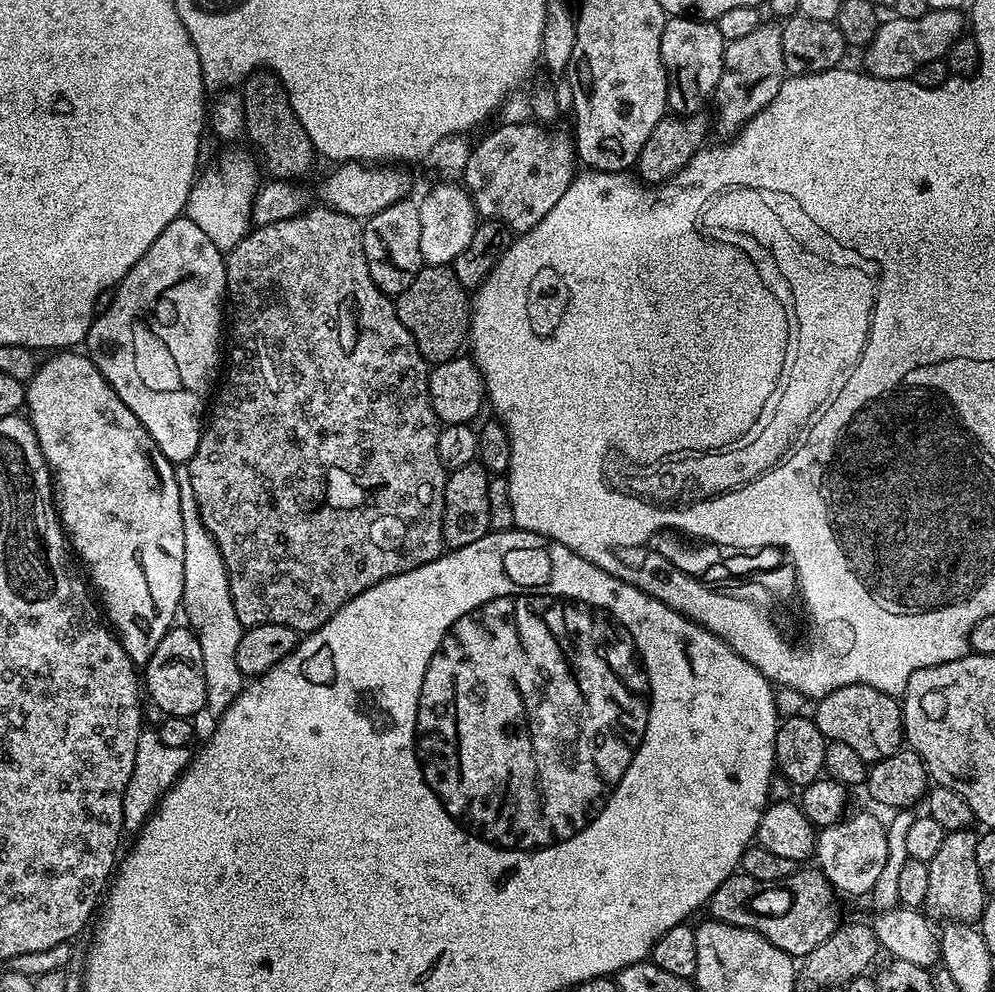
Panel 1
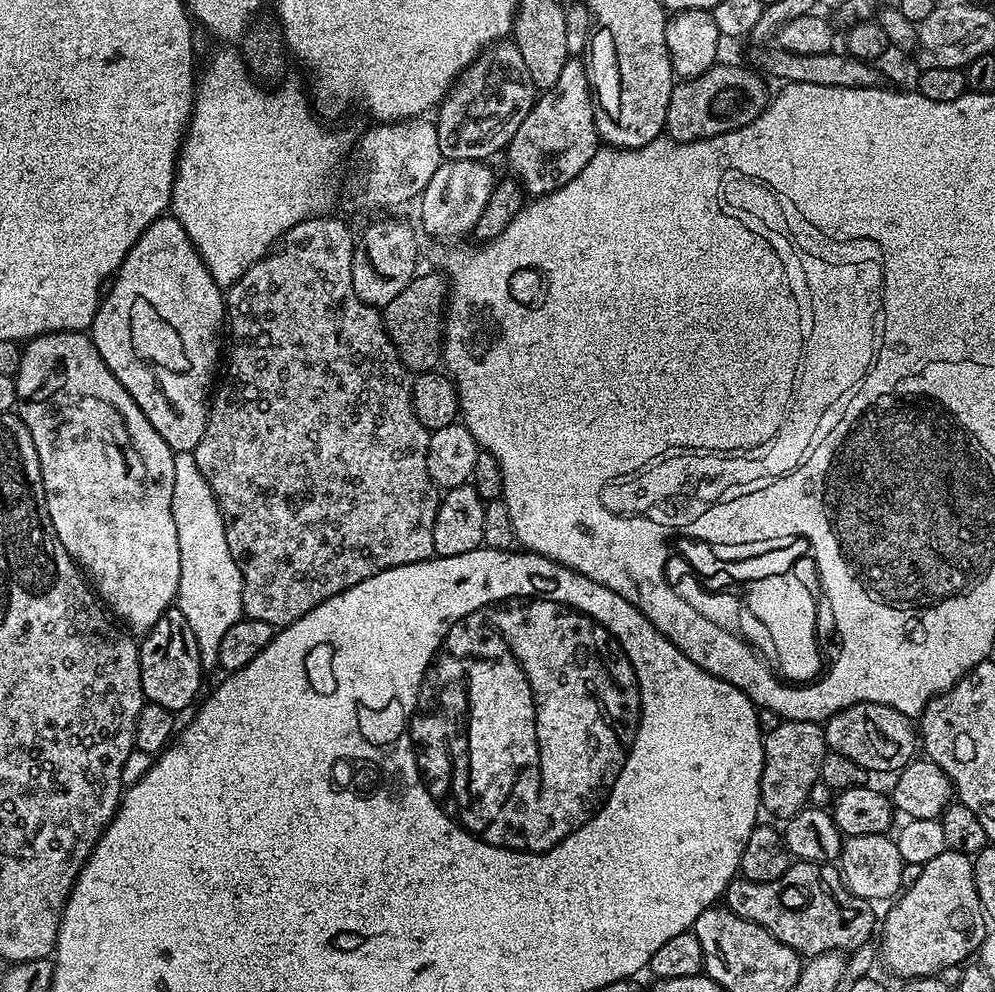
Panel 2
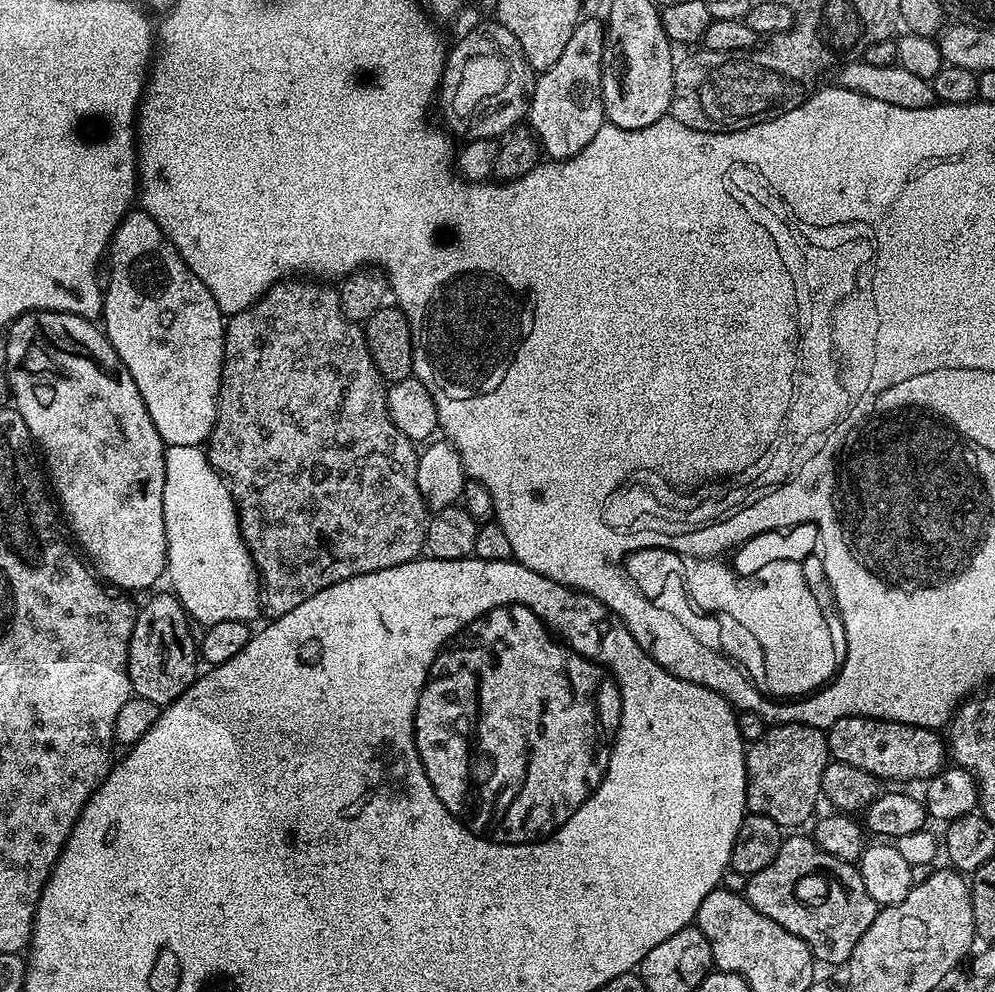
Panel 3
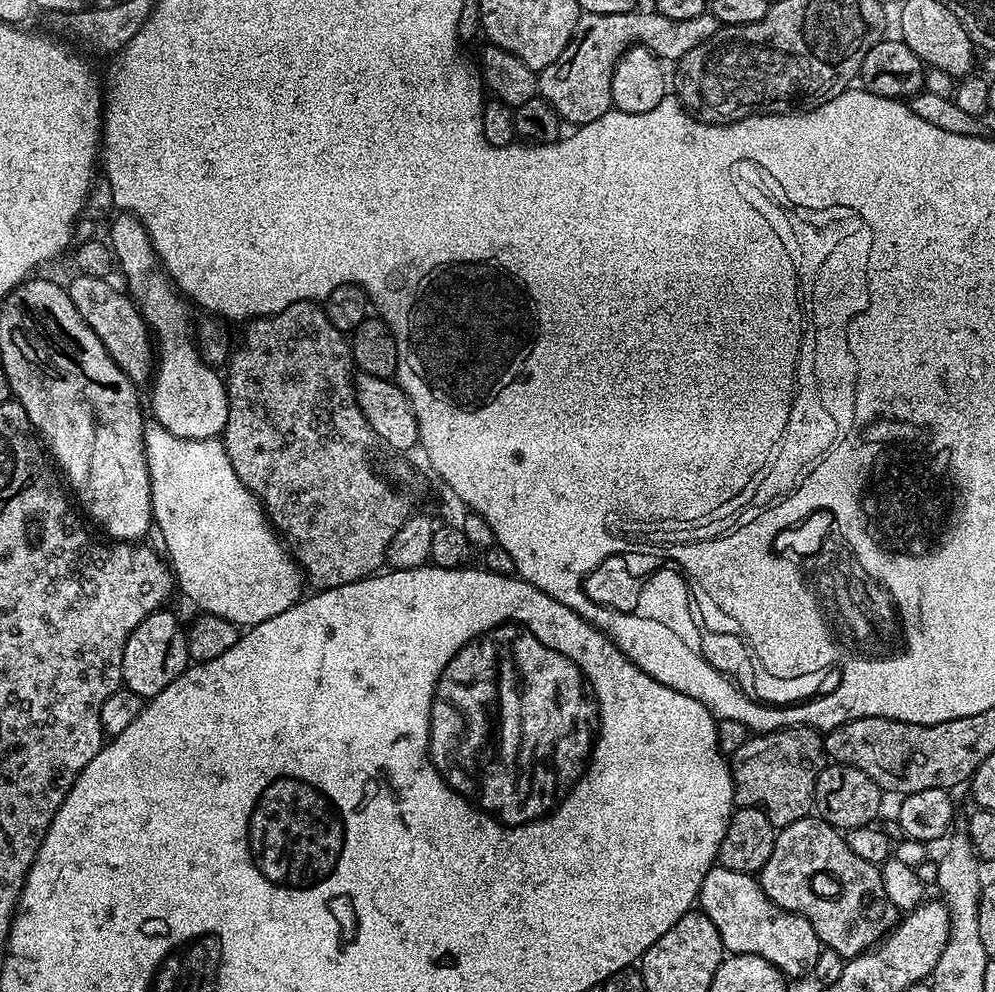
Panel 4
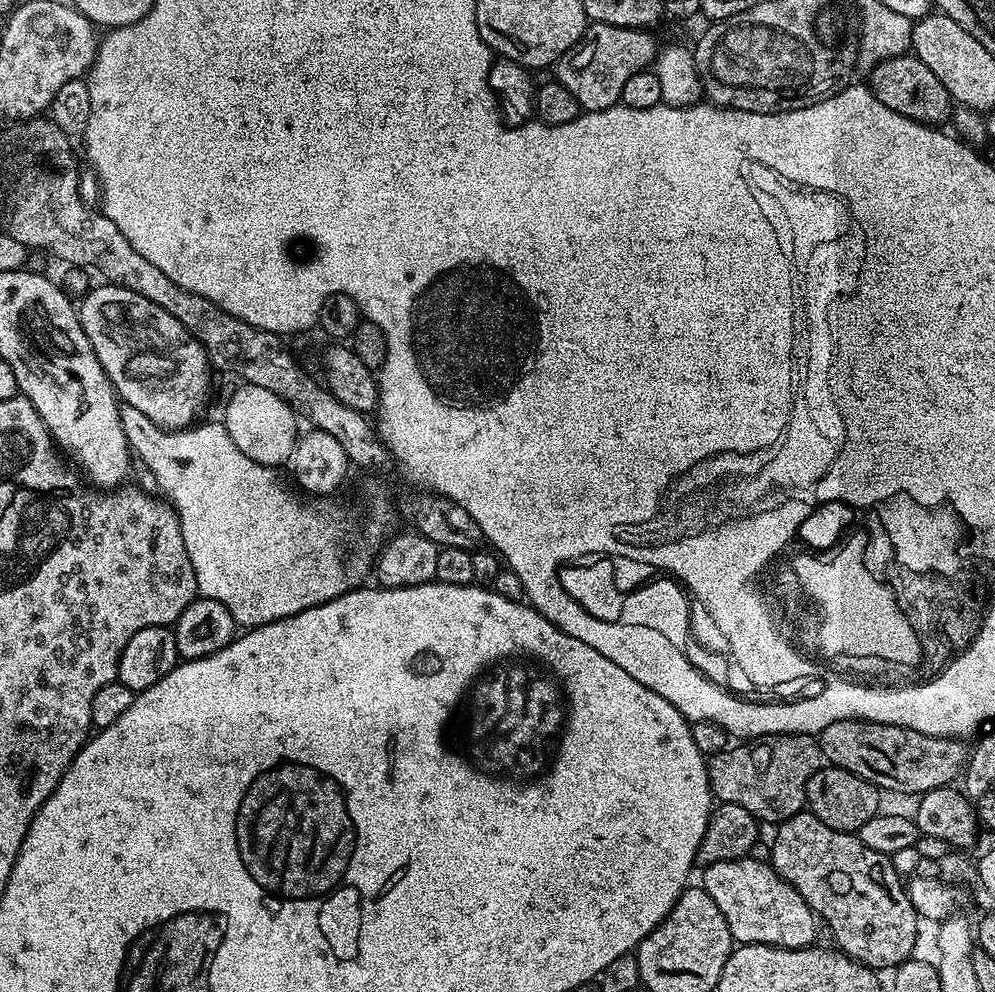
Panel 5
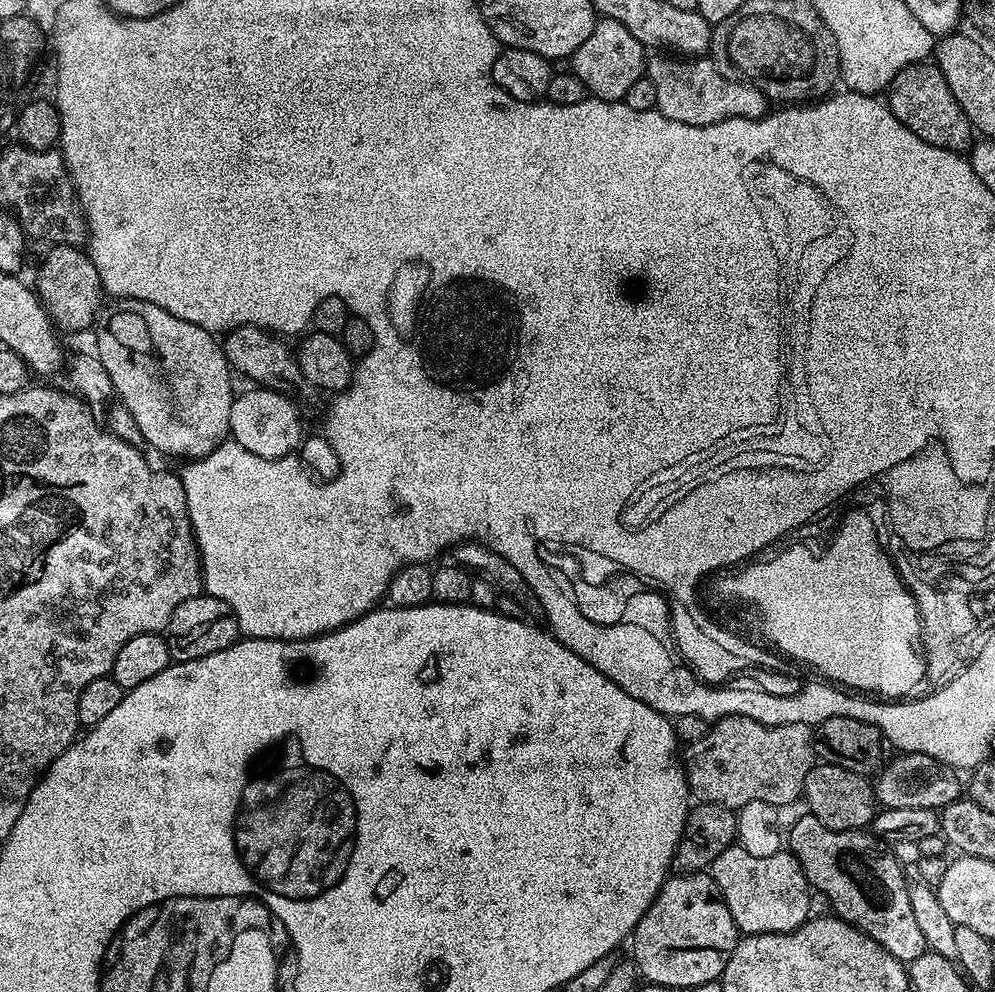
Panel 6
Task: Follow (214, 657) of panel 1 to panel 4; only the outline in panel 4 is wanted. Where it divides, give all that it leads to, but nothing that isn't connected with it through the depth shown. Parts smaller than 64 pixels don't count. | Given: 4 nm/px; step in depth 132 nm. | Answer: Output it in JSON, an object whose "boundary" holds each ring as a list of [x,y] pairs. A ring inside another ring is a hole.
{"boundary":[[[152,422],[144,430],[144,449],[147,452],[150,490],[152,491],[152,519],[158,532],[160,528],[160,536],[164,539],[165,549],[163,548],[163,551],[170,561],[170,567],[174,573],[174,580],[179,591],[181,588],[200,607],[199,611],[201,613],[226,618],[231,624],[237,626],[251,626],[266,622],[270,618],[274,618],[274,614],[282,614],[282,610],[290,610],[290,606],[300,603],[305,595],[306,577],[301,572],[300,565],[293,560],[292,553],[288,551],[275,527],[270,523],[268,514],[265,512],[263,504],[260,503],[260,499],[238,478],[238,474],[226,454],[224,445],[219,439],[191,440],[190,438],[180,438],[172,434],[170,430],[166,430],[162,425]]]}

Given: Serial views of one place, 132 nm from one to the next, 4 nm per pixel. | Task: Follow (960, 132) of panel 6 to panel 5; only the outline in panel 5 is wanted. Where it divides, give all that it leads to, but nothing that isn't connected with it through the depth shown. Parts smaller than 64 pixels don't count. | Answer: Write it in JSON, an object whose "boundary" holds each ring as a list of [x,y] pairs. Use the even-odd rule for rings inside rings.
{"boundary":[[[914,54],[883,60],[873,65],[870,75],[872,77],[866,80],[867,87],[872,89],[882,106],[890,106],[890,110],[917,120],[919,124],[940,126],[943,125],[943,120],[945,123],[949,119],[954,107],[952,95],[946,90],[946,86],[942,86],[942,82],[938,82],[934,70],[930,70],[930,66],[926,66],[926,62],[922,62]]]}

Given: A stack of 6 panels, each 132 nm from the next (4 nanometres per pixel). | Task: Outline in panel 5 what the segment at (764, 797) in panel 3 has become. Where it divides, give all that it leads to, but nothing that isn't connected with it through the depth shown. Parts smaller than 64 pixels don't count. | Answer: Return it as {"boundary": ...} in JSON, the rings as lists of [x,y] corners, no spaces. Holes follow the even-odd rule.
{"boundary":[[[815,735],[765,736],[739,746],[741,748],[728,746],[708,760],[712,795],[720,804],[742,806],[742,810],[750,810],[757,821],[771,826],[779,826],[805,811],[806,786],[822,766],[820,742]]]}

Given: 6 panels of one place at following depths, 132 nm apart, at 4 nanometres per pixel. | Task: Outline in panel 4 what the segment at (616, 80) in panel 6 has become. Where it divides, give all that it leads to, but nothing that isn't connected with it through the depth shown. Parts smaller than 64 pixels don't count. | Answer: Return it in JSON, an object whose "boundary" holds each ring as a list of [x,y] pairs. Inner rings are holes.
{"boundary":[[[633,10],[622,14],[594,14],[584,12],[572,35],[572,40],[558,54],[550,66],[539,69],[539,99],[545,100],[568,126],[579,126],[602,118],[613,107],[612,83],[614,70],[627,48],[649,48],[661,61],[679,62],[694,46],[706,42],[721,25],[711,10],[698,14],[698,18],[686,18],[686,22],[674,22],[662,18],[654,10]]]}

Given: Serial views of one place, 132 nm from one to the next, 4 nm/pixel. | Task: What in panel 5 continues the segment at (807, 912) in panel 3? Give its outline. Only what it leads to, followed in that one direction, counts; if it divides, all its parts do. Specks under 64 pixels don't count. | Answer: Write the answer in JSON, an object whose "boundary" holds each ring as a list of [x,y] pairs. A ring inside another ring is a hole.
{"boundary":[[[807,810],[784,821],[775,832],[770,857],[772,869],[787,880],[791,888],[798,890],[798,894],[802,894],[804,901],[823,923],[824,920],[828,923],[839,951],[873,970],[895,969],[897,964],[915,953],[912,951],[916,948],[916,935],[920,932],[922,921],[910,902],[905,881],[892,865],[891,855],[870,850],[870,846],[861,842],[859,835],[834,830]]]}

